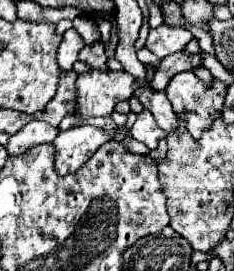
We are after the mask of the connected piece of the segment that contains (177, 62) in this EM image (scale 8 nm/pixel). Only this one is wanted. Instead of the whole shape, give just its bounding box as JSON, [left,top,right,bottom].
[151,51,201,91]

